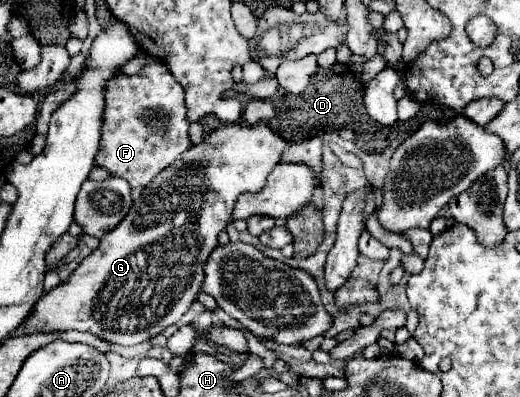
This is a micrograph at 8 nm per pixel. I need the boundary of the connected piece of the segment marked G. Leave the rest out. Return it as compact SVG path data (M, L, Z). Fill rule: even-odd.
M262 122L256 126L228 124L208 134L202 144L186 150L142 190L140 198L132 204L132 212L100 240L98 248L78 264L66 282L58 284L36 302L32 314L20 324L16 334L64 332L74 328L92 332L120 346L134 346L154 338L166 326L176 324L204 284L204 264L218 244L218 234L232 220L232 208L238 196L264 188L268 174L280 162L284 146L286 142ZM188 236L192 236L198 246L188 244Z

